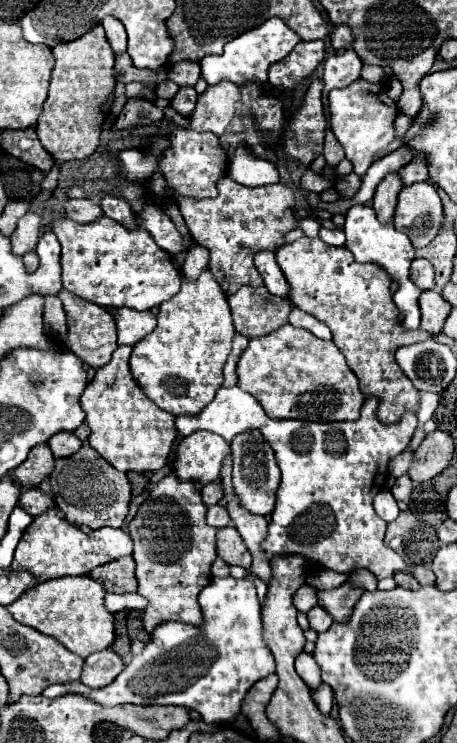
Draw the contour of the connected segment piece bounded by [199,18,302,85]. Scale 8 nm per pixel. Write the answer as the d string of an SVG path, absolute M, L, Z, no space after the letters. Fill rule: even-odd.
M270 18L264 24L260 24L258 28L252 28L244 34L240 34L238 38L230 40L224 46L224 54L208 55L199 62L201 67L201 76L208 85L218 84L222 78L232 80L234 84L244 84L248 80L258 80L258 82L268 82L268 68L276 62L280 62L284 56L288 56L294 46L300 42L302 38L296 36L296 32L292 28L286 26L284 20L280 18Z

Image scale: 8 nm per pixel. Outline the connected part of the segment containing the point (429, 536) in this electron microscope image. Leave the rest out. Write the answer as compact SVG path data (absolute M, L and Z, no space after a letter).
M400 512L400 516L388 524L384 542L398 552L408 566L430 564L440 548L436 530L420 524L412 512Z

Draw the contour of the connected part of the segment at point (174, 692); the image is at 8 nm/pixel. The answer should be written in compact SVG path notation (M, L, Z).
M232 576L214 578L200 592L200 608L202 608L202 624L182 624L182 622L162 622L154 628L150 642L144 650L130 660L130 664L122 670L122 674L110 684L110 688L92 690L80 682L68 684L52 684L42 694L46 698L58 698L66 694L80 694L96 704L138 704L138 706L184 706L197 711L207 724L232 722L240 714L240 704L246 692L254 682L266 678L274 672L274 656L264 644L262 638L262 618L260 618L260 602L256 596L256 588L252 580L242 578L236 580Z

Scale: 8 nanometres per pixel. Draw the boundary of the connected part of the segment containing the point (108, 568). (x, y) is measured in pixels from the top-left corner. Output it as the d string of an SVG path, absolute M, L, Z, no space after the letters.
M124 556L120 560L112 560L108 564L102 564L90 572L94 580L100 580L108 592L114 594L126 594L136 592L138 582L134 576L134 558Z

